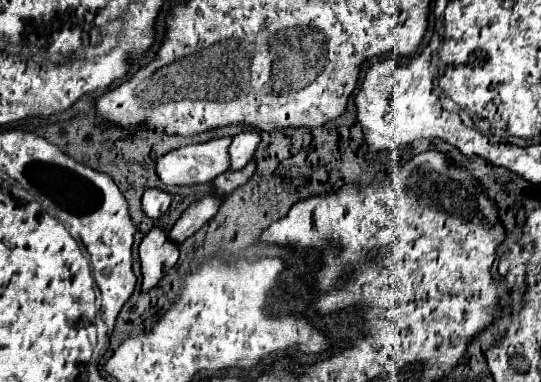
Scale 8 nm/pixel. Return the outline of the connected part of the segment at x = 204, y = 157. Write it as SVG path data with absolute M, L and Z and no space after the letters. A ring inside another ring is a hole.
M224 136L224 138L208 140L202 144L190 144L190 146L176 148L158 158L158 166L156 166L158 178L170 186L192 186L192 184L212 182L218 174L222 174L224 170L230 168L230 154L228 154L230 142L232 142L232 138Z

